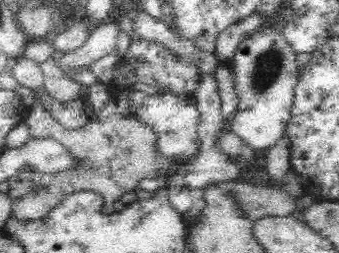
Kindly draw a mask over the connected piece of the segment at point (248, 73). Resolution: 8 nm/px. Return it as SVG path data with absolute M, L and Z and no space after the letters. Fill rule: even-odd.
M262 28L252 37L239 43L235 55L228 65L234 74L234 85L241 96L241 105L237 113L229 122L228 130L235 134L245 145L254 150L265 150L273 147L283 133L283 128L290 120L290 107L294 96L296 79L300 73L296 62L296 54L283 41L281 32L277 28Z

